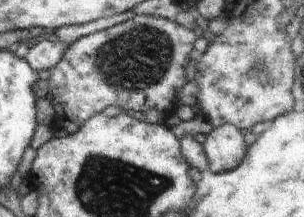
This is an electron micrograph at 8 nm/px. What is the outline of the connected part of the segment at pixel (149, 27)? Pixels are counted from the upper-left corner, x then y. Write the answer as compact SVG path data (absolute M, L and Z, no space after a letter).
M136 16L106 30L82 36L67 46L62 60L51 68L48 78L48 95L58 120L70 122L66 128L72 132L72 126L80 130L86 120L102 113L108 106L120 106L125 110L143 113L149 110L157 110L164 115L172 113L178 108L178 92L187 83L186 66L195 53L196 39L194 30L180 26L175 20L157 16Z

